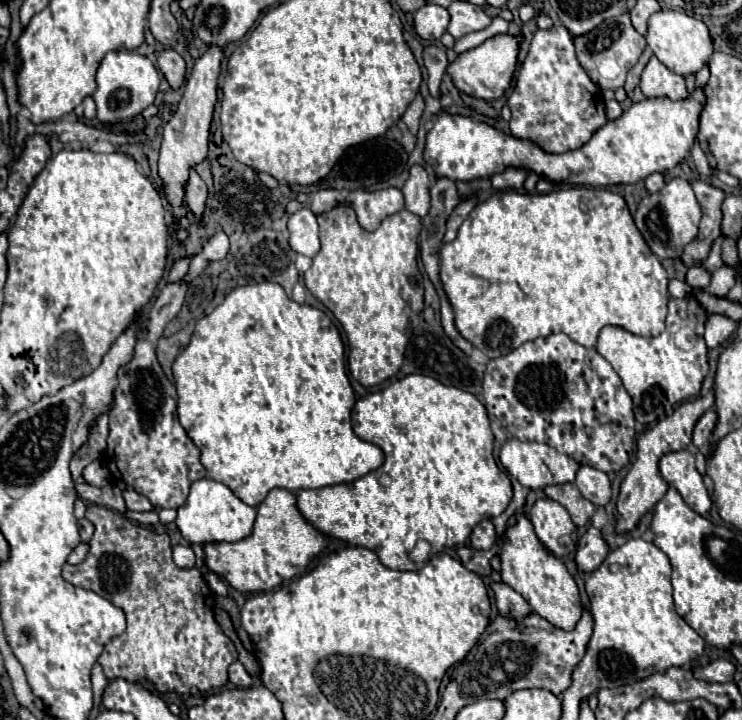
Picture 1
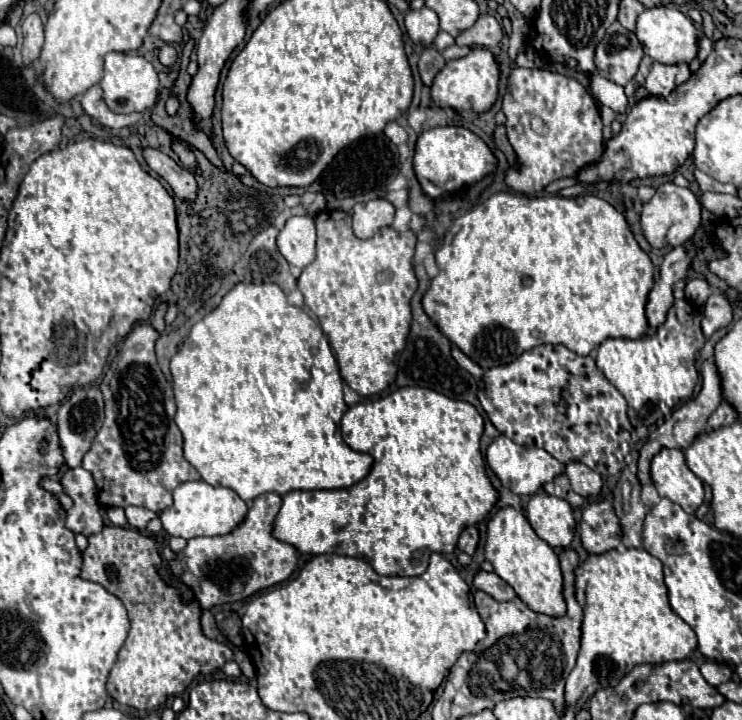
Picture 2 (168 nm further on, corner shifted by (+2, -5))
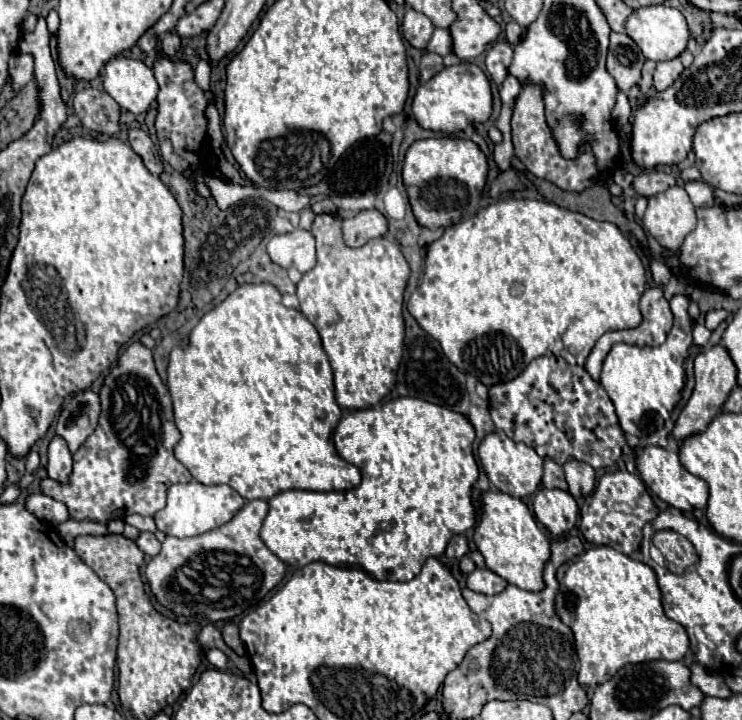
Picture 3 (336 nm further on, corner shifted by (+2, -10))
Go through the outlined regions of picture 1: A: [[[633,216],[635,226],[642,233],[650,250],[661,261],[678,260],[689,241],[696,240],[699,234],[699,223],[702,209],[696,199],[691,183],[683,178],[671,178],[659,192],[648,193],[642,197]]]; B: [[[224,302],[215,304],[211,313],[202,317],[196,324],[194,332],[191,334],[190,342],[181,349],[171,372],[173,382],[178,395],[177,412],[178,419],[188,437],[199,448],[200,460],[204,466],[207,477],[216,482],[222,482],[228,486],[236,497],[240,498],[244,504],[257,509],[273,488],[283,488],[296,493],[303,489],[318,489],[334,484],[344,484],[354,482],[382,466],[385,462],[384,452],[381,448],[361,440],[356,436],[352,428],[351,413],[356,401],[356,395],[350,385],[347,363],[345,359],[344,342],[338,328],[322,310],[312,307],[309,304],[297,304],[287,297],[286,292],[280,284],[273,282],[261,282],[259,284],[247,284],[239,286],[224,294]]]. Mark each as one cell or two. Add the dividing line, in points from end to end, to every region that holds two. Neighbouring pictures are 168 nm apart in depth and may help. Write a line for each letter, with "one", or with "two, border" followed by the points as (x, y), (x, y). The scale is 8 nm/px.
A: one
B: one

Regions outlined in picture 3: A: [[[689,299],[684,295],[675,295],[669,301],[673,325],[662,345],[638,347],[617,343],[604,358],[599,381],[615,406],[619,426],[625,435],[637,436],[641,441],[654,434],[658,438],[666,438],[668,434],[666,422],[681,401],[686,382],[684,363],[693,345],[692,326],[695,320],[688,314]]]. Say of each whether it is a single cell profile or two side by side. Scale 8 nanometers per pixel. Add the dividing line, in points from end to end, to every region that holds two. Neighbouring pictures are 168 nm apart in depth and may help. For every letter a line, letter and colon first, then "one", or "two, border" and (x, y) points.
A: one

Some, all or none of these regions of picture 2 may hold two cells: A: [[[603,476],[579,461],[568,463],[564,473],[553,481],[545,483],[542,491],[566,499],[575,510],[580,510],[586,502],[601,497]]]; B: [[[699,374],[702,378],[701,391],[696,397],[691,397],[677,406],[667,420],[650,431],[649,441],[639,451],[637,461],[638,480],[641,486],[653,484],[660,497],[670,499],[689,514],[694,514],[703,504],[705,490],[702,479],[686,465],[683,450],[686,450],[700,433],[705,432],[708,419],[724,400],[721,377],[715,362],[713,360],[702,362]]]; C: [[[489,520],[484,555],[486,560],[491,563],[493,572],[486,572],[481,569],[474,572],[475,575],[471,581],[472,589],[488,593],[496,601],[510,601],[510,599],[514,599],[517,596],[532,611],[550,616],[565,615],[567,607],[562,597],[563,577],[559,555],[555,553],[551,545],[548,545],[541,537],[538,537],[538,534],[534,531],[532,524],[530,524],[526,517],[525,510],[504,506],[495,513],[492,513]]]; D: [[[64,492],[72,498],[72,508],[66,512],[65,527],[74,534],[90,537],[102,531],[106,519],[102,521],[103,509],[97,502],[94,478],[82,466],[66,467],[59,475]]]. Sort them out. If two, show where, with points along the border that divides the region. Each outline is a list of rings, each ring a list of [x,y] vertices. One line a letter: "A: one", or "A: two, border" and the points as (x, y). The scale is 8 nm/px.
A: two, border (564, 473), (570, 487), (586, 501)
B: two, border (682, 450), (665, 447), (651, 459), (649, 463), (651, 483)
C: two, border (493, 572), (502, 578), (516, 595)
D: one

